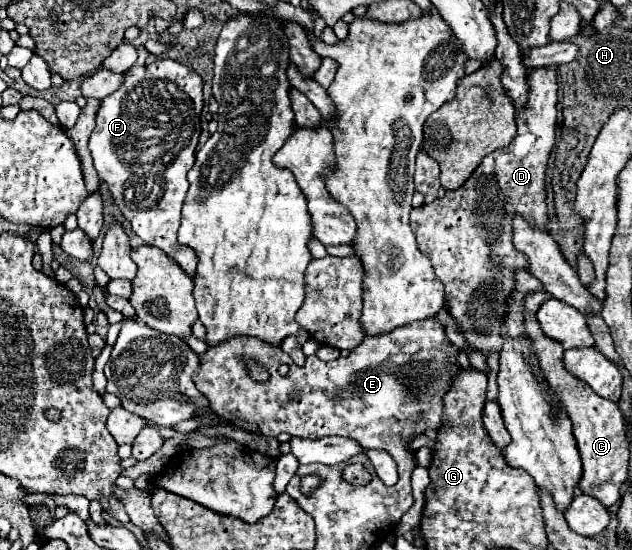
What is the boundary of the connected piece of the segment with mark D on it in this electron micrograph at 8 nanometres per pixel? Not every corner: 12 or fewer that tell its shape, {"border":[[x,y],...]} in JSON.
{"border":[[554,67],[528,75],[518,135],[412,209],[468,347],[500,355],[512,217],[546,227]]}

